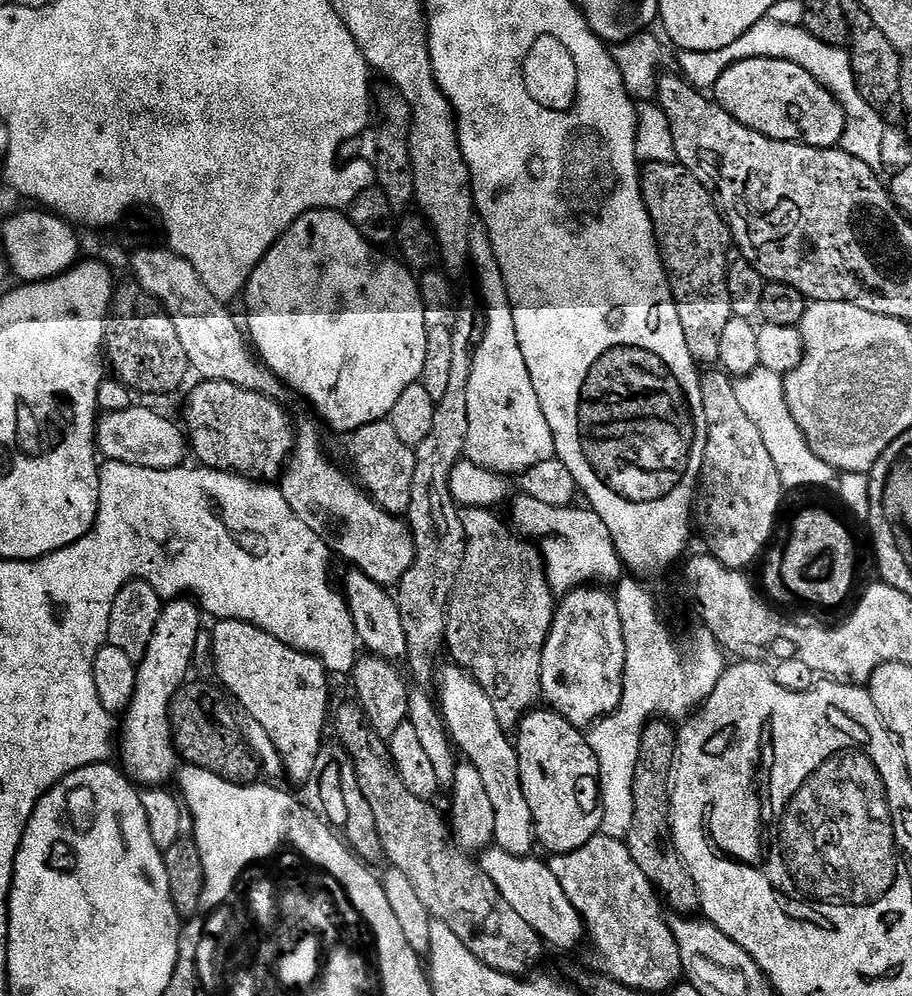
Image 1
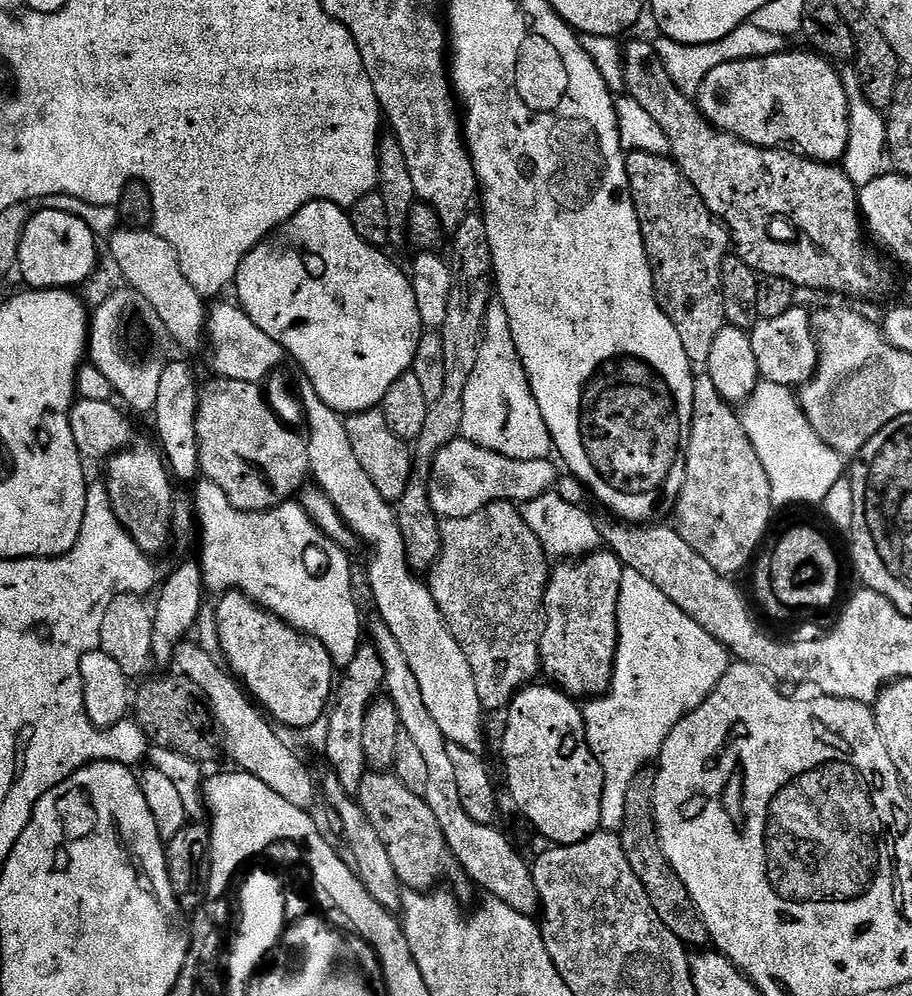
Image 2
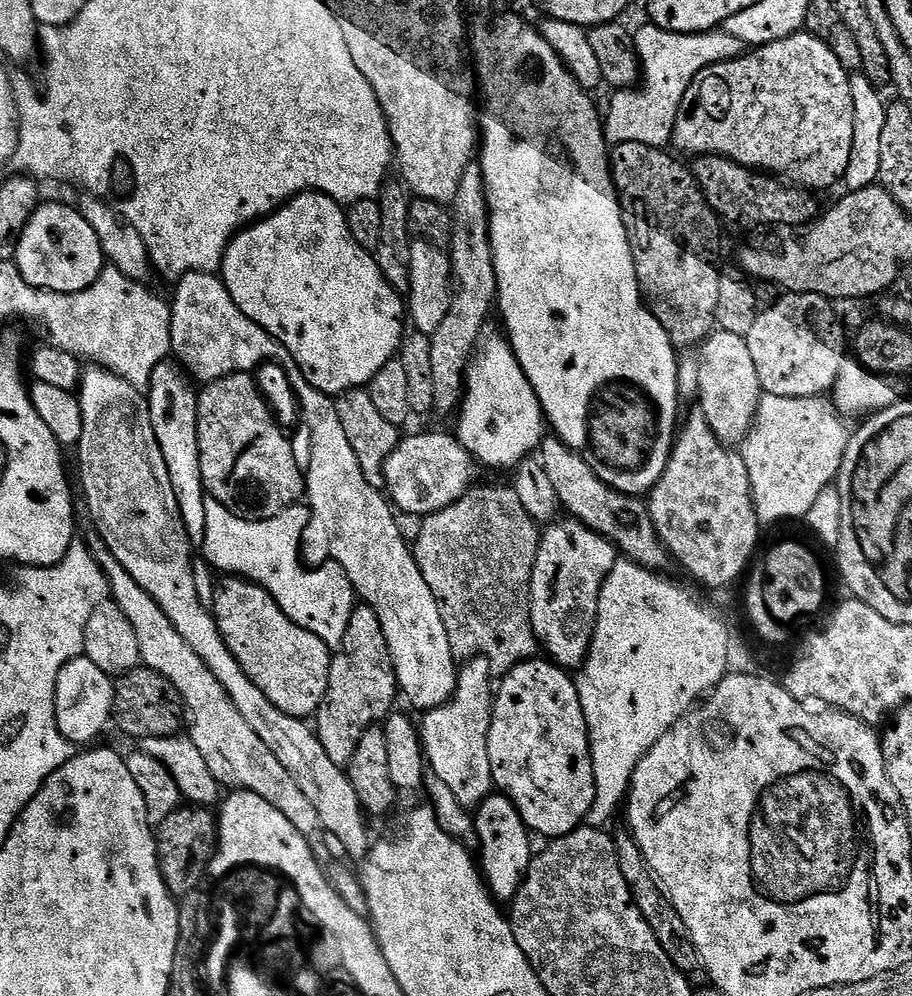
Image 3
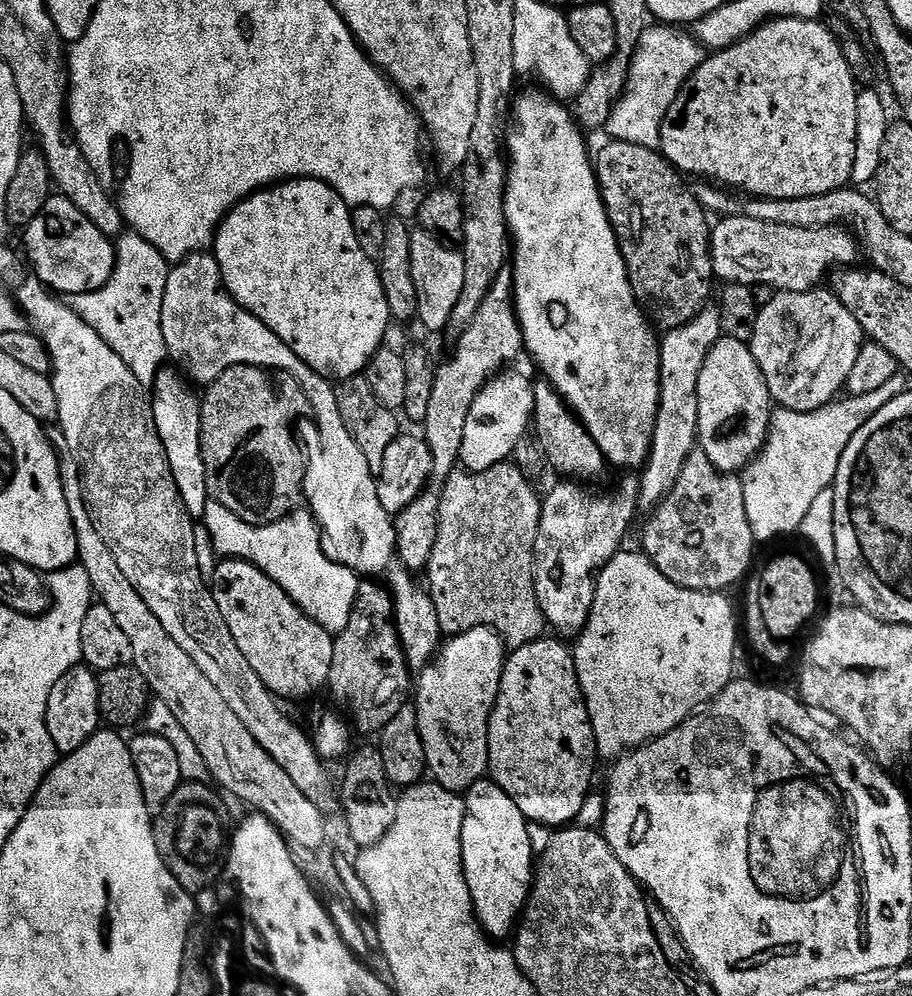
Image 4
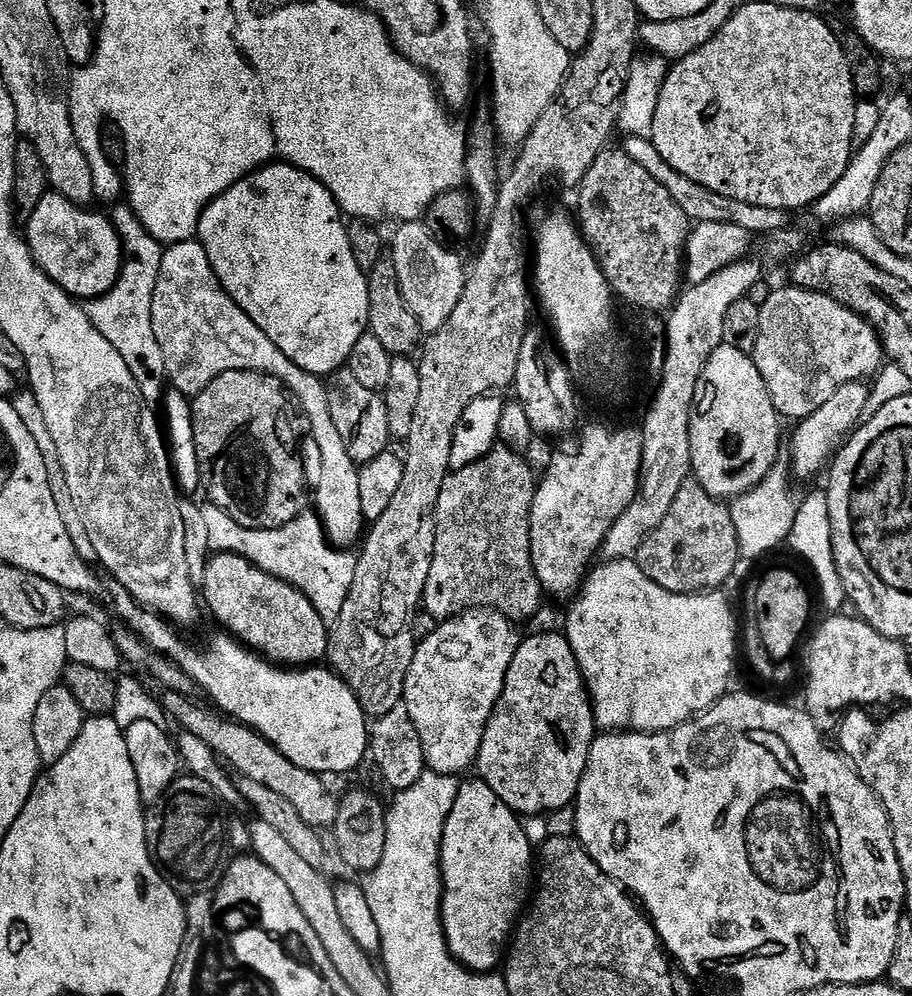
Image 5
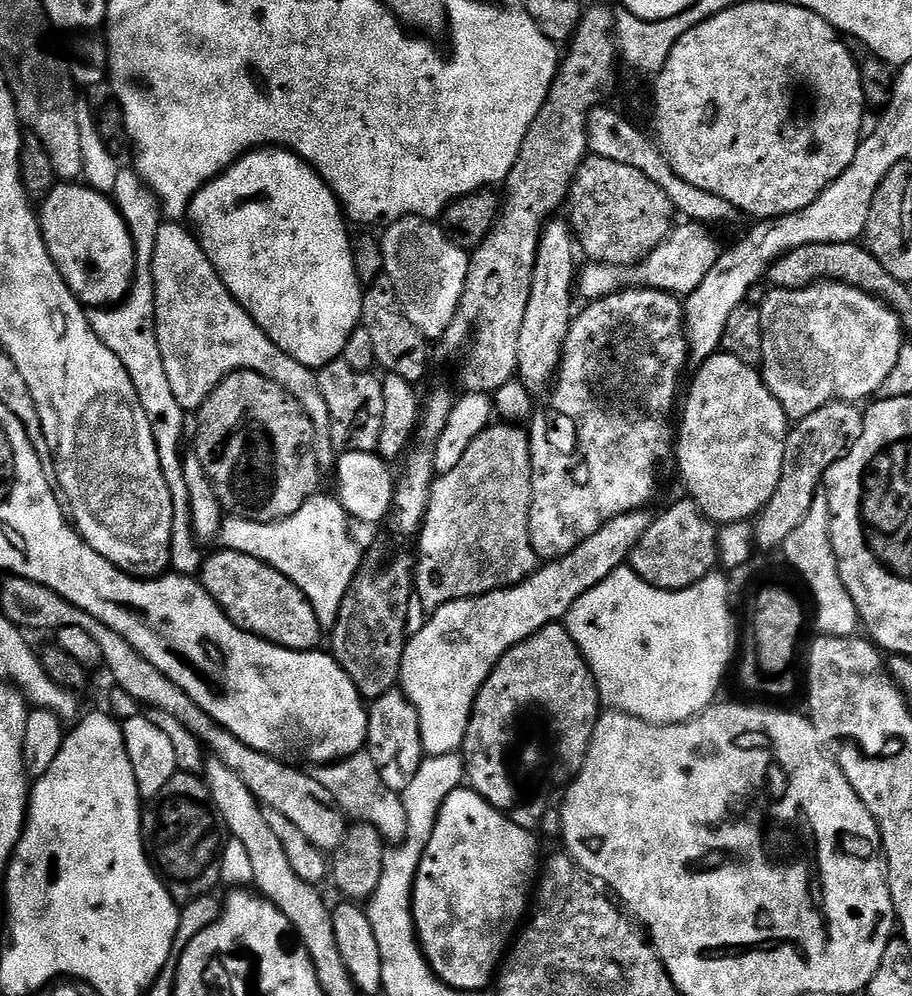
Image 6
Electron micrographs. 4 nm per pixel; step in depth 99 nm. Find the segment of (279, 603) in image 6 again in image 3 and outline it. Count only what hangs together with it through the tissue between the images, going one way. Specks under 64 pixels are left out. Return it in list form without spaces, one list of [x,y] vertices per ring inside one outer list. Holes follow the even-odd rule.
[[[225,575],[217,583],[210,596],[212,615],[216,617],[216,625],[220,628],[224,641],[242,666],[248,677],[264,694],[282,710],[284,714],[301,718],[312,718],[319,713],[320,705],[326,698],[326,690],[330,682],[330,666],[333,649],[318,634],[310,634],[302,626],[298,626],[276,604],[276,599],[261,584],[253,580],[245,580],[242,576]]]

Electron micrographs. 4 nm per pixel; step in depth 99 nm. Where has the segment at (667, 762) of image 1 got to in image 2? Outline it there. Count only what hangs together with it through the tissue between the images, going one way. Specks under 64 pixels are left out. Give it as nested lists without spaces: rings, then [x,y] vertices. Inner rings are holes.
[[[645,768],[634,776],[630,786],[627,787],[626,818],[618,833],[622,842],[622,850],[626,850],[626,862],[630,862],[630,870],[634,870],[634,874],[642,882],[642,886],[646,890],[646,898],[650,898],[650,906],[654,906],[662,926],[666,926],[670,930],[670,934],[677,936],[686,946],[700,950],[709,943],[708,931],[686,890],[686,886],[682,886],[682,878],[676,876],[675,870],[670,866],[670,862],[660,845],[656,819],[652,809],[655,782],[655,771]]]

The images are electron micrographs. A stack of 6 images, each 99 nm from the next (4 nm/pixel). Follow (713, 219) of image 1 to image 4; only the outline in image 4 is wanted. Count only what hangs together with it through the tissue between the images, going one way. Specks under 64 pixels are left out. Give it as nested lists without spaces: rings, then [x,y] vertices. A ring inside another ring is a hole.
[[[609,139],[607,143],[608,145],[606,145],[600,153],[595,153],[594,156],[596,181],[600,187],[600,193],[604,199],[604,205],[608,211],[612,228],[616,231],[616,236],[620,240],[620,253],[624,255],[624,261],[628,267],[628,277],[630,278],[632,289],[636,295],[636,303],[644,309],[645,313],[647,313],[657,325],[659,325],[658,323],[661,324],[661,329],[677,328],[694,319],[703,308],[709,307],[711,301],[708,299],[712,296],[714,273],[712,271],[712,229],[710,227],[709,213],[705,212],[704,207],[696,201],[693,189],[691,187],[687,188],[687,186],[680,181],[680,179],[682,179],[681,173],[671,166],[657,149],[647,148],[646,146],[634,146],[630,142],[613,139]]]

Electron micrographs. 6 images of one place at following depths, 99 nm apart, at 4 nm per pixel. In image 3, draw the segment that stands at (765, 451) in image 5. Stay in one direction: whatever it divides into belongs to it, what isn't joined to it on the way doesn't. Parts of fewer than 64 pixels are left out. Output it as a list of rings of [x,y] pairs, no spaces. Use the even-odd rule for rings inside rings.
[[[721,330],[713,331],[699,349],[698,359],[699,407],[722,443],[729,446],[743,445],[756,421],[762,395],[758,369],[754,366],[747,339]]]

